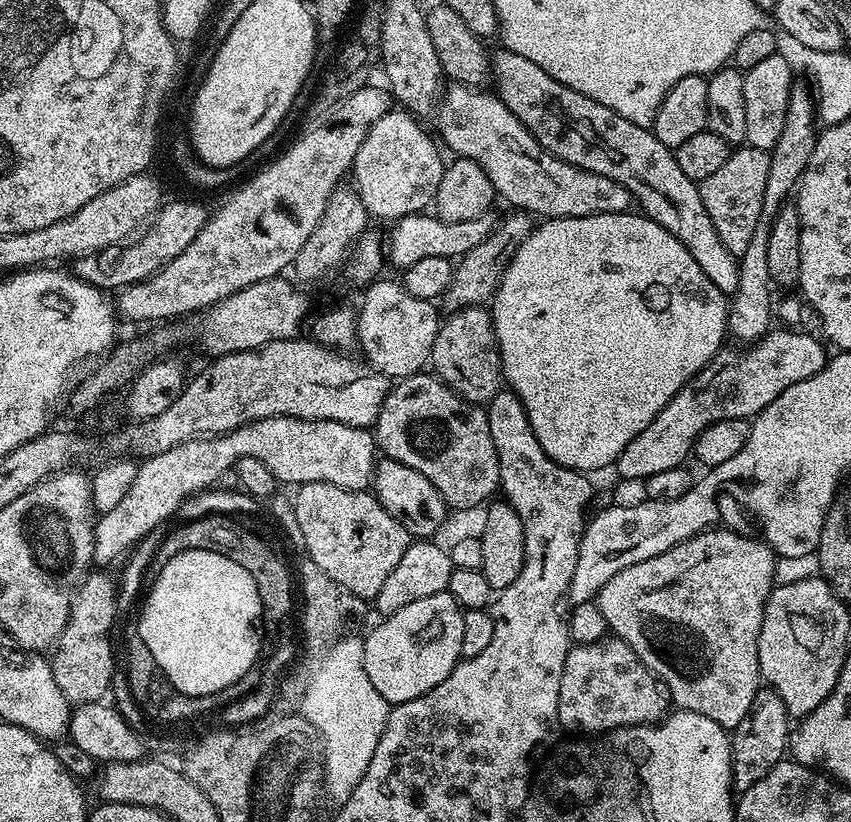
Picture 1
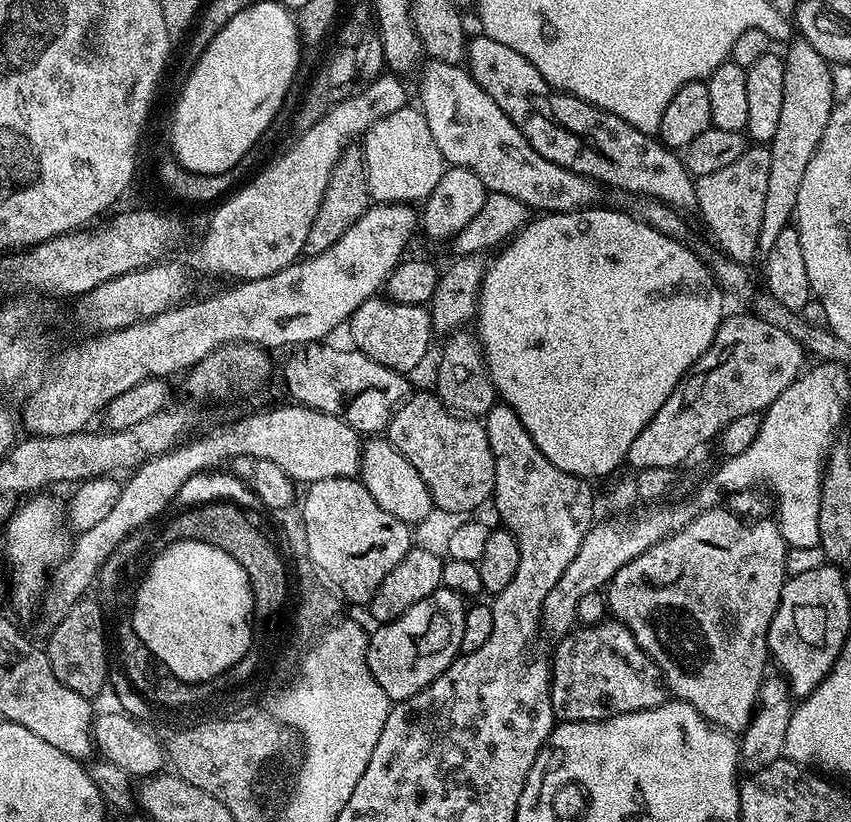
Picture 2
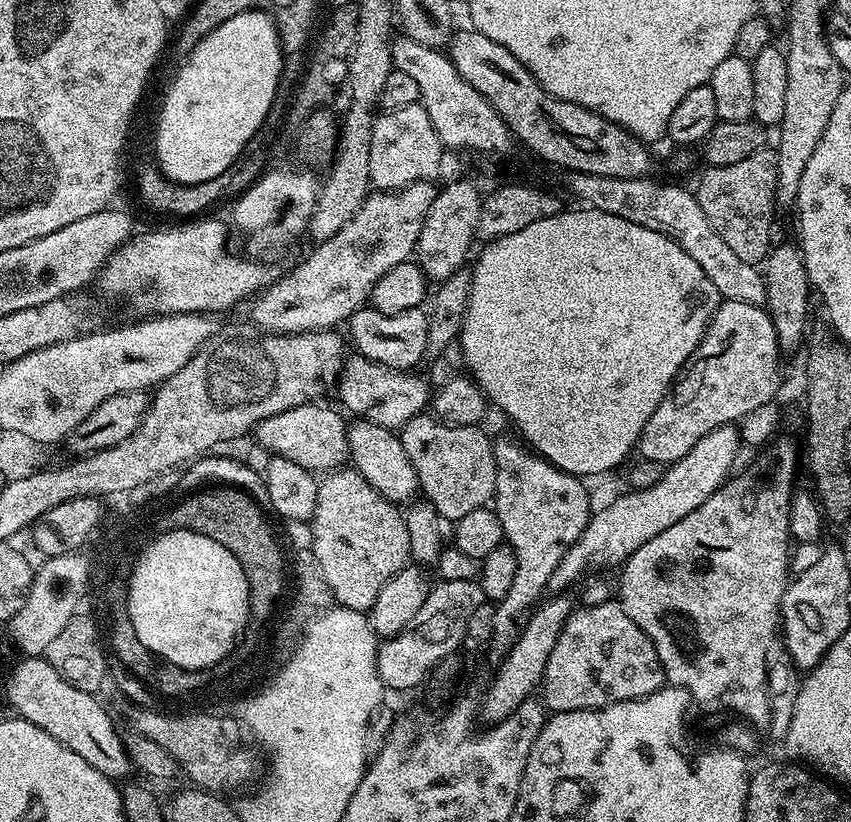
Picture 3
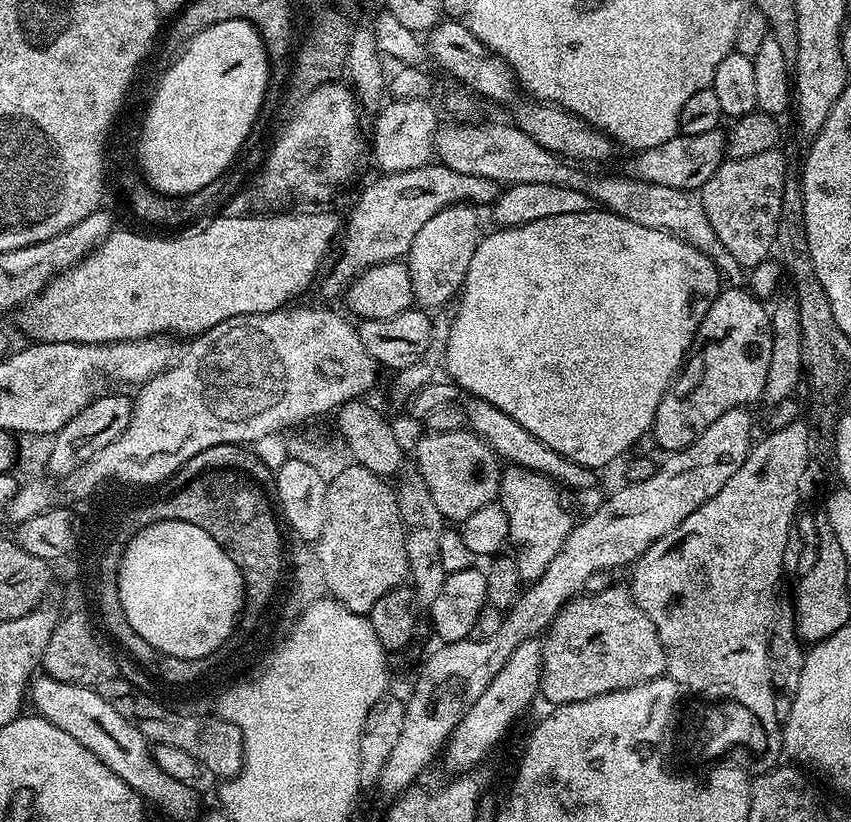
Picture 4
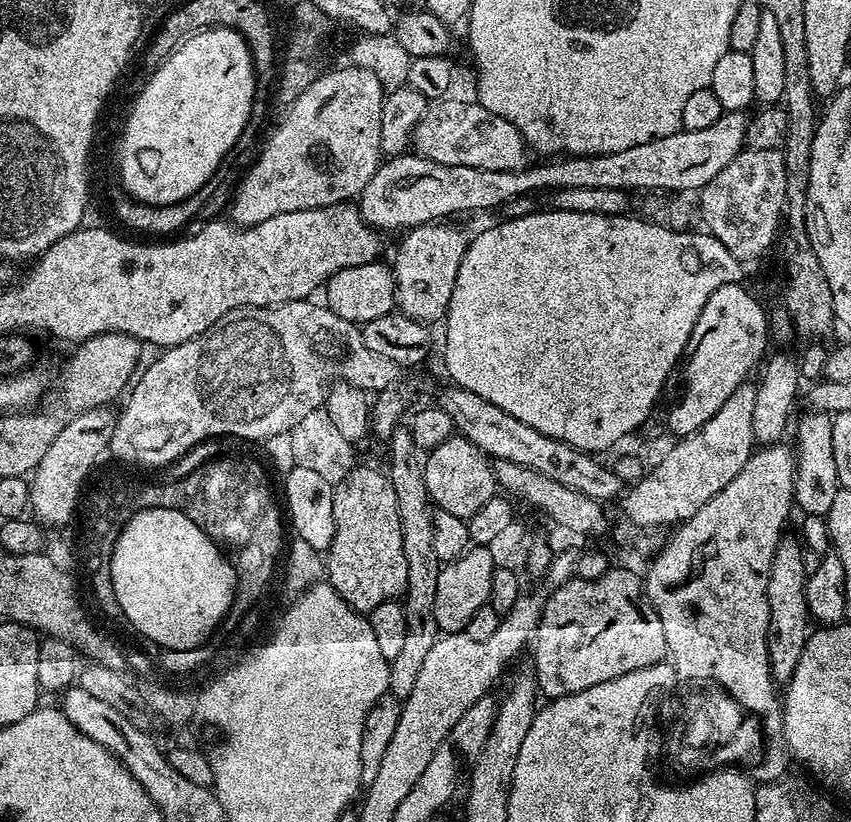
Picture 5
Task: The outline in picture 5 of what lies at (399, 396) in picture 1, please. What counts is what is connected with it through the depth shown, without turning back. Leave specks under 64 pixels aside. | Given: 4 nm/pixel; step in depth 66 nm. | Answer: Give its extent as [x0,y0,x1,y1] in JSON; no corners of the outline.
[424,434,498,520]

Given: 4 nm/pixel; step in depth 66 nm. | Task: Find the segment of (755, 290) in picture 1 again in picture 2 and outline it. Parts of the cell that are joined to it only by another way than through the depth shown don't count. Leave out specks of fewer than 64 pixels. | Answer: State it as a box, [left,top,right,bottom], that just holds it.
[757,38,834,254]

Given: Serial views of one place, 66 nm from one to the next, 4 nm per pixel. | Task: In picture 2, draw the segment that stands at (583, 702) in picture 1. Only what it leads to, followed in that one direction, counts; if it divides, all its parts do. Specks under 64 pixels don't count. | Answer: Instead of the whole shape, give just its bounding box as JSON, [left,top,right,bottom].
[551,618,666,722]

